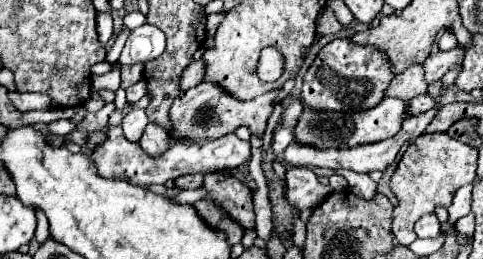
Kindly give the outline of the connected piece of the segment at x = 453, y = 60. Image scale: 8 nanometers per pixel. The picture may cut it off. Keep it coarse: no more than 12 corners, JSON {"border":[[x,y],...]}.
{"border":[[456,46],[423,61],[427,83],[439,81],[449,67],[462,62],[465,49]]}

